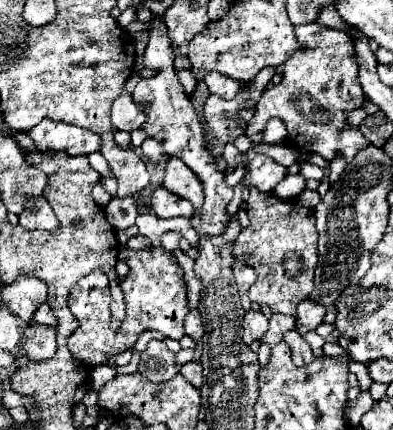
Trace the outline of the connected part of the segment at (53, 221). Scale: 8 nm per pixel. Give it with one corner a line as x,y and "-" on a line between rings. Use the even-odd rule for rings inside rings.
45,197
29,199
27,205
29,207
19,215
19,225
23,225
25,229
41,229
41,231
57,233
59,221

